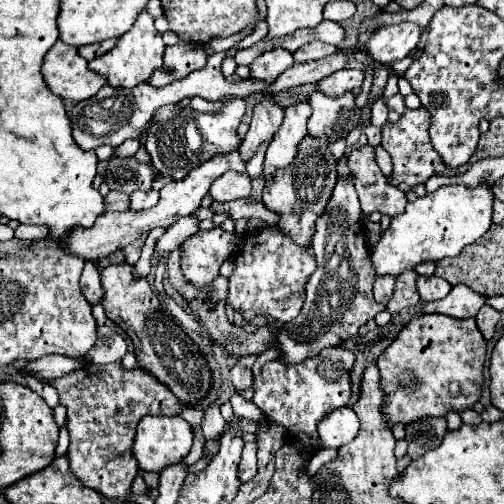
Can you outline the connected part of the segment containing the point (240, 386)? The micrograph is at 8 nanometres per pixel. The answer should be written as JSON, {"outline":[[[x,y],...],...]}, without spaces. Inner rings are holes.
{"outline":[[[233,366],[231,368],[231,382],[235,386],[237,392],[245,392],[253,386],[253,374],[251,374],[251,368],[245,368],[245,366]]]}

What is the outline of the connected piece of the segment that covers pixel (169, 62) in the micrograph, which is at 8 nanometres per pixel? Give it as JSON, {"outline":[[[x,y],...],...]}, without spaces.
{"outline":[[[179,40],[175,46],[169,46],[165,50],[165,64],[159,72],[155,72],[151,76],[151,84],[153,86],[165,86],[171,80],[183,78],[187,74],[191,74],[193,70],[199,70],[205,66],[207,62],[207,54],[203,50],[203,46],[195,46],[195,44],[187,44],[183,40]]]}

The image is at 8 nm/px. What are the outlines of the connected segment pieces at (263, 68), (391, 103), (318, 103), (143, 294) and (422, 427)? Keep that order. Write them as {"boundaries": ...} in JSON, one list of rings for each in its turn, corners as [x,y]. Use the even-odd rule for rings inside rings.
{"boundaries":[[[[273,48],[271,52],[263,52],[263,56],[259,56],[251,64],[251,78],[259,78],[271,84],[281,72],[285,72],[293,64],[295,60],[291,52],[287,52],[285,48]]],[[[397,93],[395,96],[391,98],[384,97],[384,100],[388,108],[397,112],[399,115],[403,115],[407,109],[404,103],[404,96],[402,96],[400,93]]],[[[313,92],[309,104],[313,108],[307,120],[309,136],[327,136],[337,140],[359,126],[359,106],[351,92],[341,98],[327,98],[321,92]]],[[[127,262],[99,268],[103,284],[103,308],[107,318],[117,322],[133,340],[141,368],[157,376],[171,392],[189,404],[199,402],[211,386],[211,370],[205,364],[195,342],[161,310],[159,298],[153,294],[145,276],[135,276],[135,268]]],[[[427,418],[427,420],[415,420],[407,424],[405,426],[405,440],[409,442],[407,454],[415,460],[423,456],[427,450],[437,448],[445,432],[447,432],[445,418]]]]}

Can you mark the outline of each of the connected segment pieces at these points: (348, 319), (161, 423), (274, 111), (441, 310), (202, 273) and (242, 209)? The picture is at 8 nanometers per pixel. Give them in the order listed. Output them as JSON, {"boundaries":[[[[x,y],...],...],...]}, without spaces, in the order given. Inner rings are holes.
{"boundaries":[[[[353,178],[337,180],[325,214],[315,224],[311,248],[315,252],[317,268],[307,278],[303,308],[299,316],[287,322],[279,334],[279,350],[283,352],[281,358],[287,364],[303,362],[327,346],[337,346],[339,342],[355,336],[359,326],[375,318],[377,312],[385,310],[385,306],[377,304],[371,294],[375,272],[369,260],[369,244],[361,224],[361,206],[353,188]]],[[[145,416],[137,426],[133,456],[137,458],[141,470],[161,472],[167,464],[175,464],[181,458],[185,458],[191,446],[193,446],[193,430],[189,422],[185,422],[181,416]]],[[[263,100],[261,104],[255,106],[249,132],[245,134],[239,146],[239,154],[243,156],[243,162],[249,162],[255,156],[257,148],[275,136],[281,122],[283,122],[283,108],[279,108],[279,104],[271,100]]],[[[457,284],[451,288],[451,292],[435,302],[423,304],[423,314],[445,314],[451,318],[473,318],[479,308],[485,304],[485,298],[477,292],[471,292],[471,288]]],[[[211,228],[197,232],[181,244],[181,272],[185,280],[195,288],[211,286],[219,278],[219,266],[233,254],[235,236]]],[[[241,198],[241,200],[227,202],[227,204],[213,202],[211,204],[211,210],[215,214],[229,214],[231,220],[241,220],[241,218],[257,216],[257,218],[269,222],[269,224],[275,224],[277,222],[277,214],[275,212],[269,212],[261,202],[255,202],[253,198]]]]}

